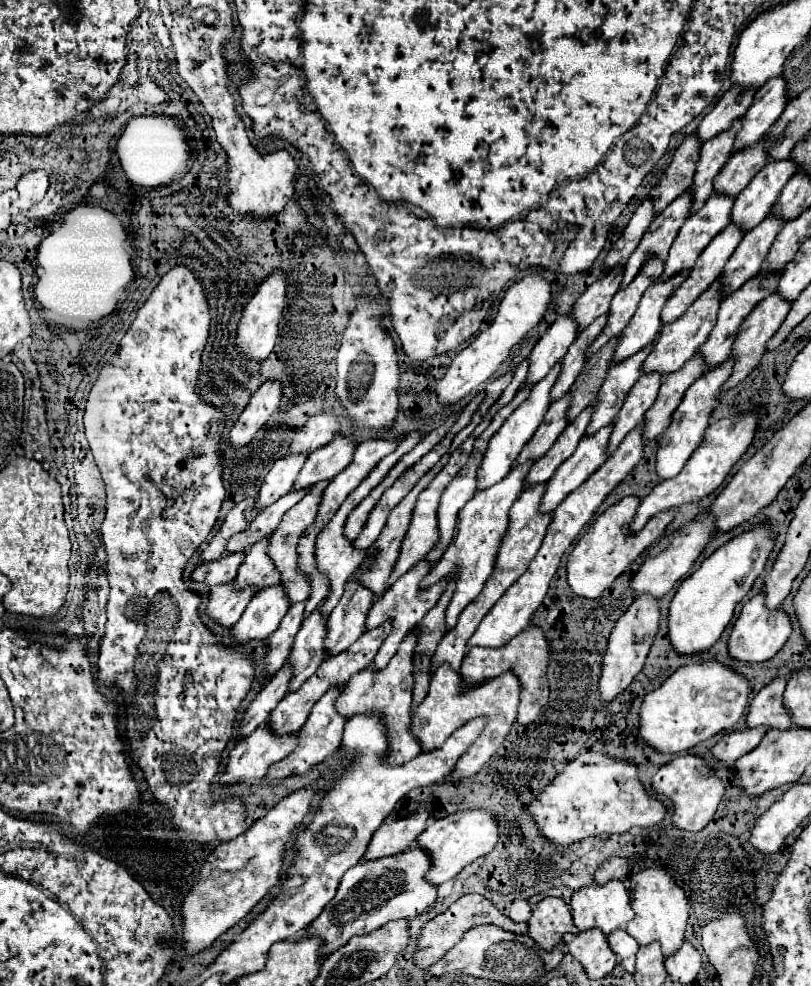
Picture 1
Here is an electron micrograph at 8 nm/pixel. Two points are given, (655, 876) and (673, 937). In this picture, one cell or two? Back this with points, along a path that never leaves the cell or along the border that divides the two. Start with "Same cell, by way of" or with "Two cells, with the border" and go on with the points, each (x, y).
Same cell, by way of (649, 898)

